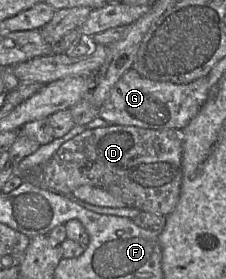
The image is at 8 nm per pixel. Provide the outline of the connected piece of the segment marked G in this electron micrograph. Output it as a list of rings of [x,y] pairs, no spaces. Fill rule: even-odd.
[[[130,68],[116,82],[100,109],[99,118],[110,124],[137,126],[146,129],[185,128],[198,114],[208,97],[208,76],[188,84],[153,81]]]

